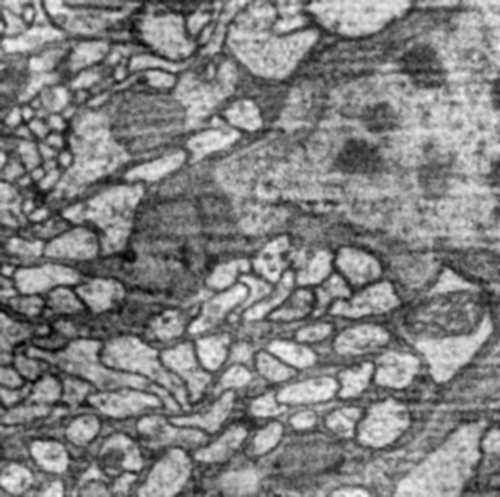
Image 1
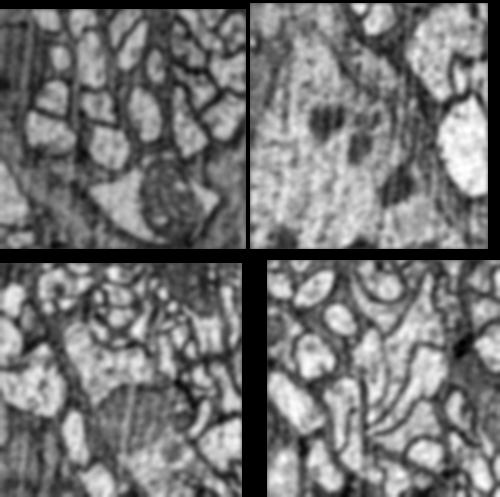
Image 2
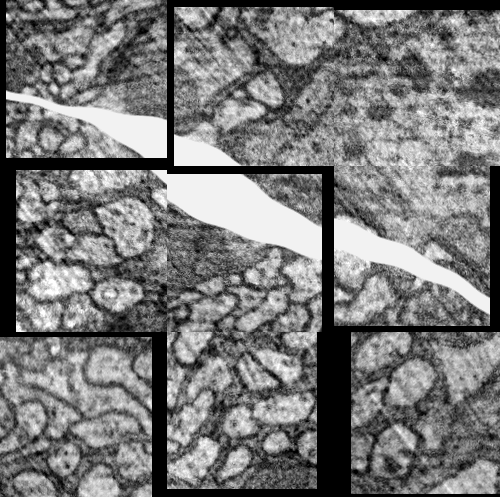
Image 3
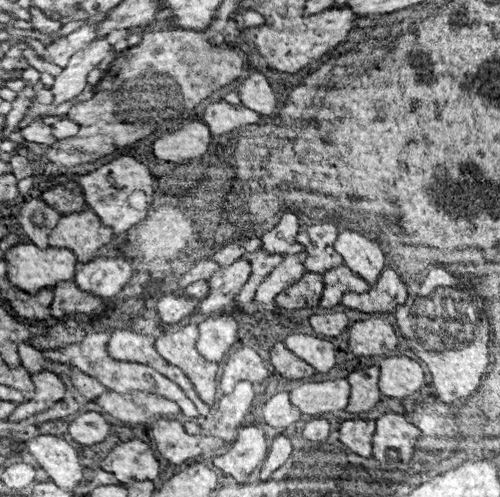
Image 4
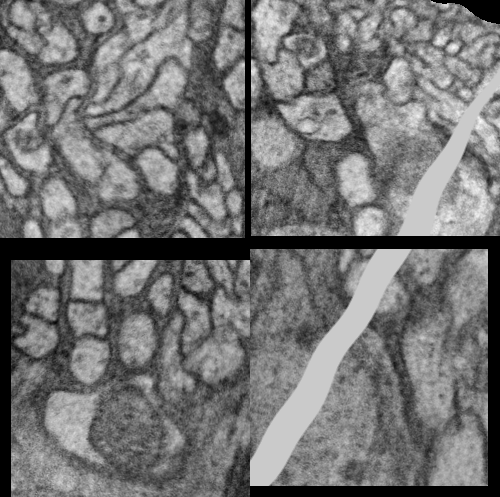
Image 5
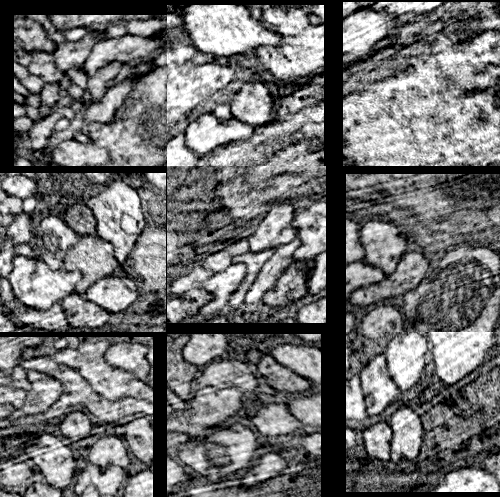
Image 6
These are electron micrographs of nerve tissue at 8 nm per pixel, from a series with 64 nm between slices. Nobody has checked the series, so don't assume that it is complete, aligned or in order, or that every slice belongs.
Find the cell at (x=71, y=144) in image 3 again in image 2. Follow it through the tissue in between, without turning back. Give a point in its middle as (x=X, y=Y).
(x=98, y=329)

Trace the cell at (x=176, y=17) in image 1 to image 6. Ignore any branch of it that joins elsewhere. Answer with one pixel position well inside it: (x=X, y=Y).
(x=217, y=26)

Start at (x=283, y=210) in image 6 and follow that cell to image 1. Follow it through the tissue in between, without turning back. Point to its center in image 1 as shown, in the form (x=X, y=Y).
(x=269, y=262)

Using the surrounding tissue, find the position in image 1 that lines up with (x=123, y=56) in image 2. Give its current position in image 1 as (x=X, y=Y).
(x=304, y=361)

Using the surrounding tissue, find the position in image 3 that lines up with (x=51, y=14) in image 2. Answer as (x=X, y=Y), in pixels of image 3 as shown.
(x=232, y=457)

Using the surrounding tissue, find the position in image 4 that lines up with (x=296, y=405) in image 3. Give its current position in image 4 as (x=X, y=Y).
(x=331, y=392)

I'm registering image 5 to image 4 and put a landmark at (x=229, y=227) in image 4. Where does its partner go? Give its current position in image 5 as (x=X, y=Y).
(x=263, y=202)

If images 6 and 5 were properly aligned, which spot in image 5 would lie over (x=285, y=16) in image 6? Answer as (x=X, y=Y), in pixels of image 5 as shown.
(x=470, y=365)

